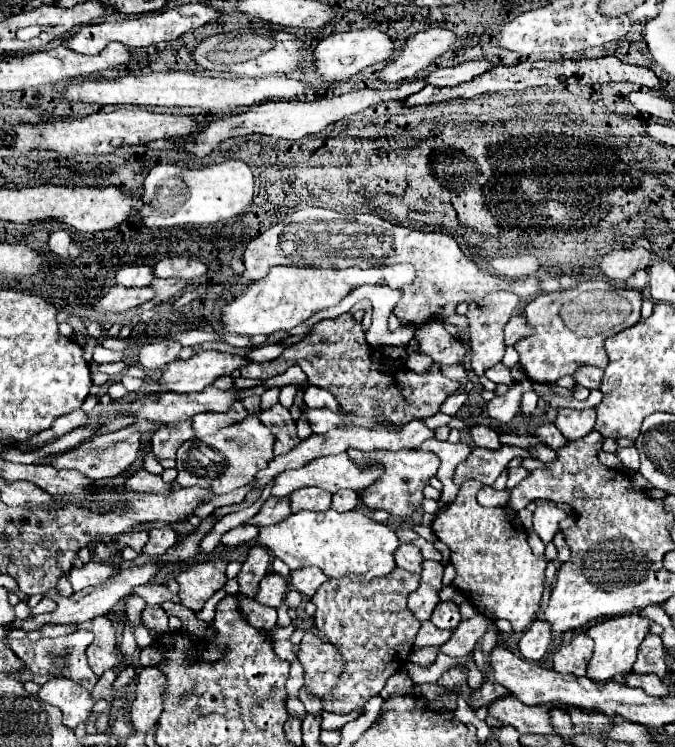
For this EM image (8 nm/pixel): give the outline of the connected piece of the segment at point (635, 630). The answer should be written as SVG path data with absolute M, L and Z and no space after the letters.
M626 614L626 616L616 616L598 624L588 626L590 638L594 638L594 654L588 664L588 678L594 682L610 682L616 674L626 674L632 670L632 664L638 656L638 646L644 640L644 636L650 632L652 620L642 618L638 614Z

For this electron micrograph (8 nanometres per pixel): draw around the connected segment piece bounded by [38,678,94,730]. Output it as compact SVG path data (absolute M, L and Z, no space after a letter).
M68 678L48 680L46 684L42 684L38 696L42 700L48 700L50 704L58 706L64 714L64 724L72 730L88 718L88 714L94 706L90 692L86 692L86 688L82 688L80 684L74 684Z

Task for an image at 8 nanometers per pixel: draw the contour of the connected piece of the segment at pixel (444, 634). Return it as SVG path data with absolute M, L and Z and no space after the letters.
M426 620L426 622L422 622L422 628L420 628L414 644L418 648L420 646L440 646L440 644L444 644L450 638L450 634L452 634L450 630L440 630L430 620Z

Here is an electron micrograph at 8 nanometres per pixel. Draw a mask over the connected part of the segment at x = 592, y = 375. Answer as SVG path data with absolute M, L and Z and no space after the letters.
M582 368L582 372L574 374L574 380L580 386L592 390L592 388L600 388L602 386L602 376L604 376L604 370L600 370L600 368Z

